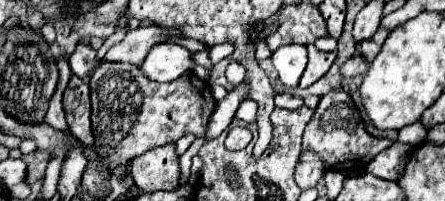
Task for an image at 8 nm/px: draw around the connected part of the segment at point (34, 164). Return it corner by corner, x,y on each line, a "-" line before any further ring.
40,149
34,151
34,153
30,153
30,155
22,155
22,159
24,159
26,165
28,165
24,183
34,185
36,181
42,181
44,169
46,169
46,163
48,163
48,157
50,157
50,155
46,155
46,151
40,151

